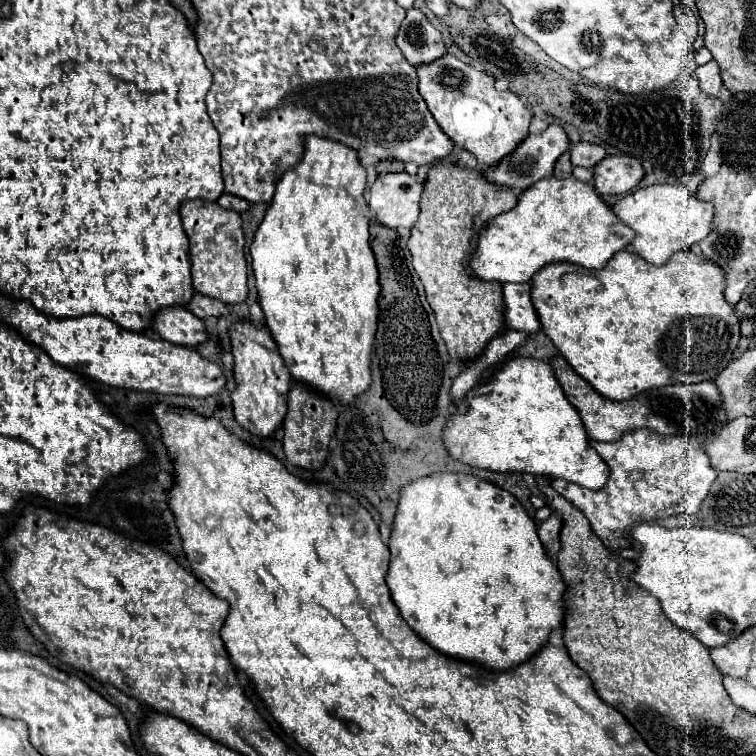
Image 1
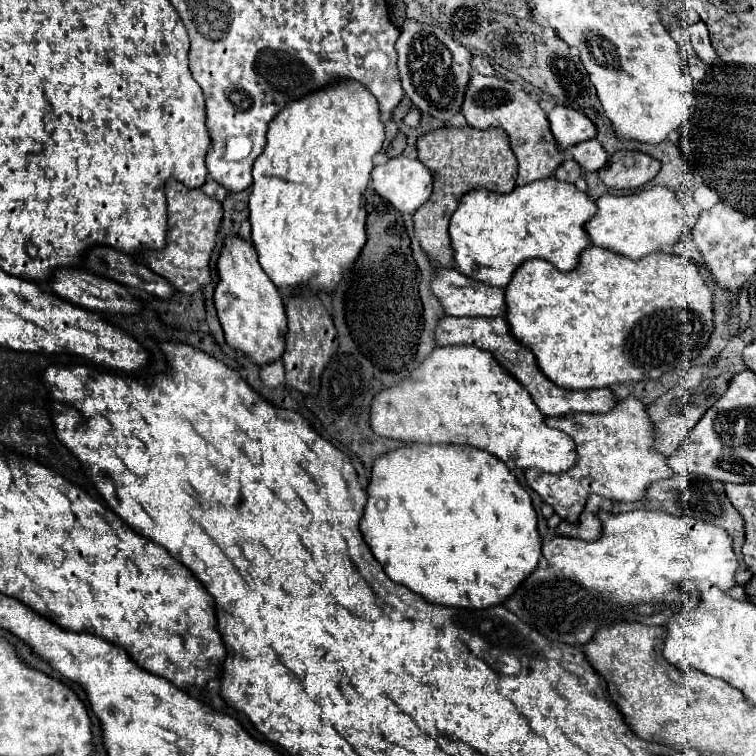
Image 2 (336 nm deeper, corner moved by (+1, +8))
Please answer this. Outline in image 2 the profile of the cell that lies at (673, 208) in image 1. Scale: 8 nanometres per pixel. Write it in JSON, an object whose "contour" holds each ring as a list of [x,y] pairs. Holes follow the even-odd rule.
{"contour":[[[649,187],[631,195],[601,195],[597,213],[583,225],[591,237],[591,245],[615,251],[629,259],[641,259],[661,245],[677,243],[685,223],[685,213],[675,193],[667,187]]]}

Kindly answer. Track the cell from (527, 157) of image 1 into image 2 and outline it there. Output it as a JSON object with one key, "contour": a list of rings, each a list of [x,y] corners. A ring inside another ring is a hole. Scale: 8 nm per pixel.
{"contour":[[[555,105],[551,109],[549,123],[561,149],[569,149],[597,135],[597,127],[587,115],[583,115],[581,111],[563,107],[563,105]]]}

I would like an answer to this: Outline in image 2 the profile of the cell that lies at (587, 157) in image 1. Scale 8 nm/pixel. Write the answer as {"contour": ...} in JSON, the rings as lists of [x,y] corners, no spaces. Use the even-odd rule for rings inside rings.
{"contour":[[[597,139],[573,145],[571,155],[585,171],[599,171],[603,165],[607,165],[607,153]]]}

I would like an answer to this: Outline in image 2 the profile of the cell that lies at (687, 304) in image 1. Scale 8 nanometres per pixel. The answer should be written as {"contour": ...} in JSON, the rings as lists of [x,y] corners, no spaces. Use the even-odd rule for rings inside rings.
{"contour":[[[587,247],[581,251],[579,255],[579,265],[577,269],[569,271],[569,273],[561,273],[559,269],[555,269],[551,263],[547,263],[545,259],[529,259],[523,265],[517,267],[517,271],[513,273],[509,285],[505,287],[505,303],[507,303],[507,313],[505,319],[509,323],[511,335],[525,345],[537,359],[537,365],[541,369],[541,373],[551,379],[555,385],[563,387],[563,389],[601,389],[601,387],[611,387],[615,383],[627,383],[627,381],[645,381],[645,379],[659,379],[663,373],[671,371],[673,367],[681,365],[681,363],[689,363],[693,359],[699,357],[699,353],[703,351],[703,347],[709,341],[709,335],[713,331],[713,309],[711,309],[711,291],[707,289],[703,277],[699,275],[697,265],[693,265],[691,261],[679,257],[679,255],[667,255],[667,253],[651,253],[645,255],[639,261],[631,261],[625,259],[623,255],[617,255],[613,251],[601,249],[601,247]]]}

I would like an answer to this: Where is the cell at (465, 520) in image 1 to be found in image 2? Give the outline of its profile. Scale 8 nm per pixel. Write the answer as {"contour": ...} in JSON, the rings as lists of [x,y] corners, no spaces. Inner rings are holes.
{"contour":[[[411,443],[403,445],[399,449],[387,451],[385,455],[377,457],[373,461],[371,469],[371,481],[369,481],[369,493],[367,493],[367,505],[363,511],[363,519],[359,523],[361,535],[365,543],[371,547],[375,559],[383,565],[385,573],[395,581],[407,585],[411,591],[423,595],[431,603],[441,603],[441,605],[451,605],[451,607],[465,607],[465,609],[485,609],[491,605],[503,603],[523,581],[527,573],[535,571],[535,565],[541,559],[541,537],[537,531],[537,515],[531,505],[529,493],[519,485],[519,481],[513,477],[509,467],[499,461],[495,455],[485,453],[483,449],[477,447],[467,447],[467,445],[427,445],[427,443]]]}

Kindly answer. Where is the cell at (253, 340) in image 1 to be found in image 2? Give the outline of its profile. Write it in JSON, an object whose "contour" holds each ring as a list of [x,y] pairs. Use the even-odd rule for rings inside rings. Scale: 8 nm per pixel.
{"contour":[[[229,235],[217,257],[217,275],[219,281],[215,285],[213,301],[221,327],[225,331],[227,345],[243,351],[257,365],[279,359],[283,355],[287,335],[285,305],[275,283],[271,283],[267,273],[261,269],[253,243],[243,241],[237,235]]]}

